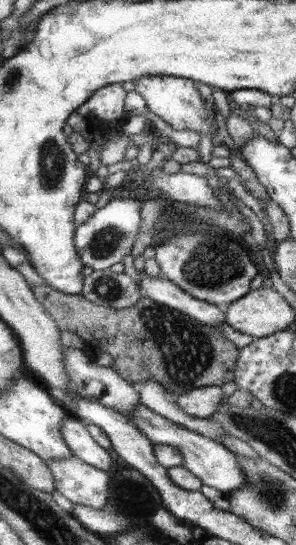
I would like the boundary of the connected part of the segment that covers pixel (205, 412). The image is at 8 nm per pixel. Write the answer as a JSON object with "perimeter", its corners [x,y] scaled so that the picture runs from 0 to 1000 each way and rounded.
{"perimeter":[[[696,708],[655,714],[622,725],[601,725],[601,743],[642,763],[706,769],[733,760],[736,749],[760,738],[764,725],[743,708]]]}

